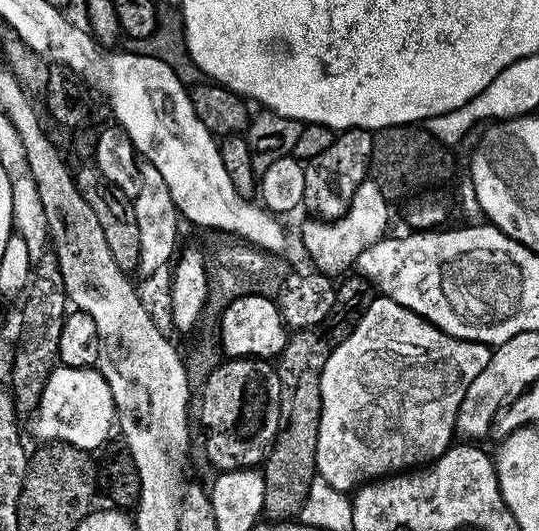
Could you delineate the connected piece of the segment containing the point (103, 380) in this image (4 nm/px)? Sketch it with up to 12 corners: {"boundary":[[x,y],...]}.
{"boundary":[[61,365],[33,427],[69,427],[93,451],[116,388],[96,366]]}

